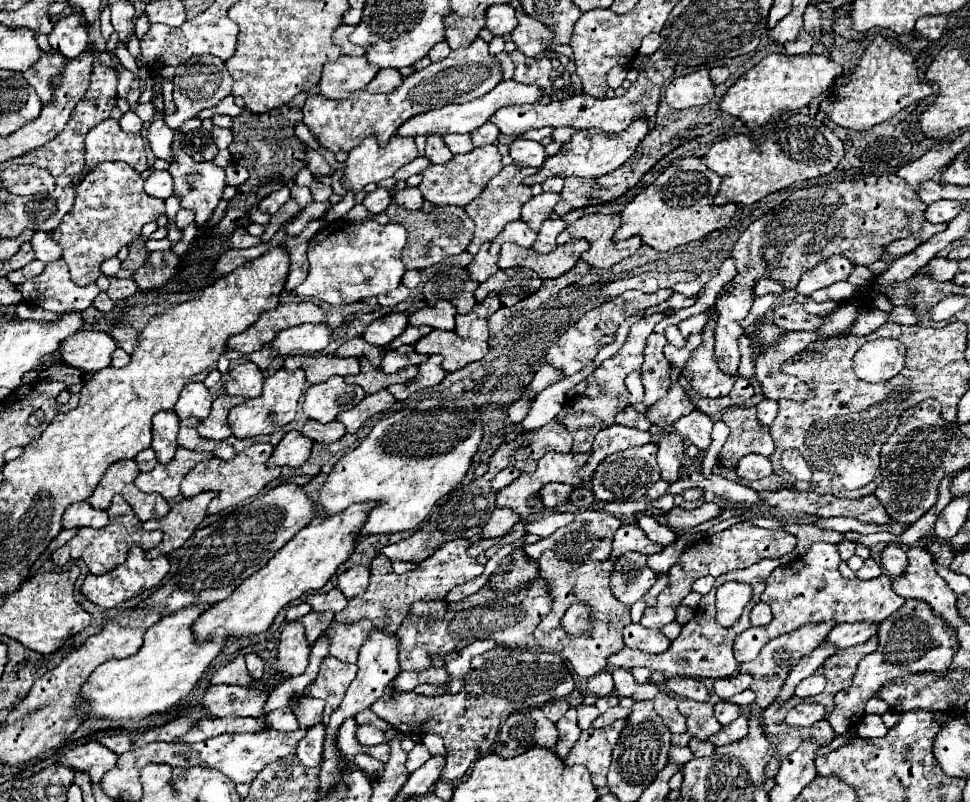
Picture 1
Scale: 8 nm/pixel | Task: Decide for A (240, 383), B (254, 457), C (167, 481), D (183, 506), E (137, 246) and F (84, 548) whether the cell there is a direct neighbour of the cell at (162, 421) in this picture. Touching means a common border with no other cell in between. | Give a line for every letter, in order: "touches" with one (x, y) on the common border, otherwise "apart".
A: apart
B: apart
C: touches (171, 459)
D: apart
E: apart
F: apart

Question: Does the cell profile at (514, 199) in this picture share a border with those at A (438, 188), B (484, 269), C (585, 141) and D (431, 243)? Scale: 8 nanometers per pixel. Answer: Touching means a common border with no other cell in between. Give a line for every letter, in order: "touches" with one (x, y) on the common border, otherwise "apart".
A: touches (485, 187)
B: touches (480, 246)
C: touches (527, 177)
D: touches (474, 226)

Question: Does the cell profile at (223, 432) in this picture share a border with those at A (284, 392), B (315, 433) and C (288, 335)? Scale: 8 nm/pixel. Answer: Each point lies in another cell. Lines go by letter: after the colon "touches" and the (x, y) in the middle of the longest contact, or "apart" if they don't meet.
A: touches (228, 414)
B: apart
C: apart

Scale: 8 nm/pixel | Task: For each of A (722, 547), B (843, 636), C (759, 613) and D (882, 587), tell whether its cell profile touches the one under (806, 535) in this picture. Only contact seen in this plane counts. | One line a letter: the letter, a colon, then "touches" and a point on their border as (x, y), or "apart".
A: touches (795, 536)
B: apart
C: apart
D: touches (816, 542)

